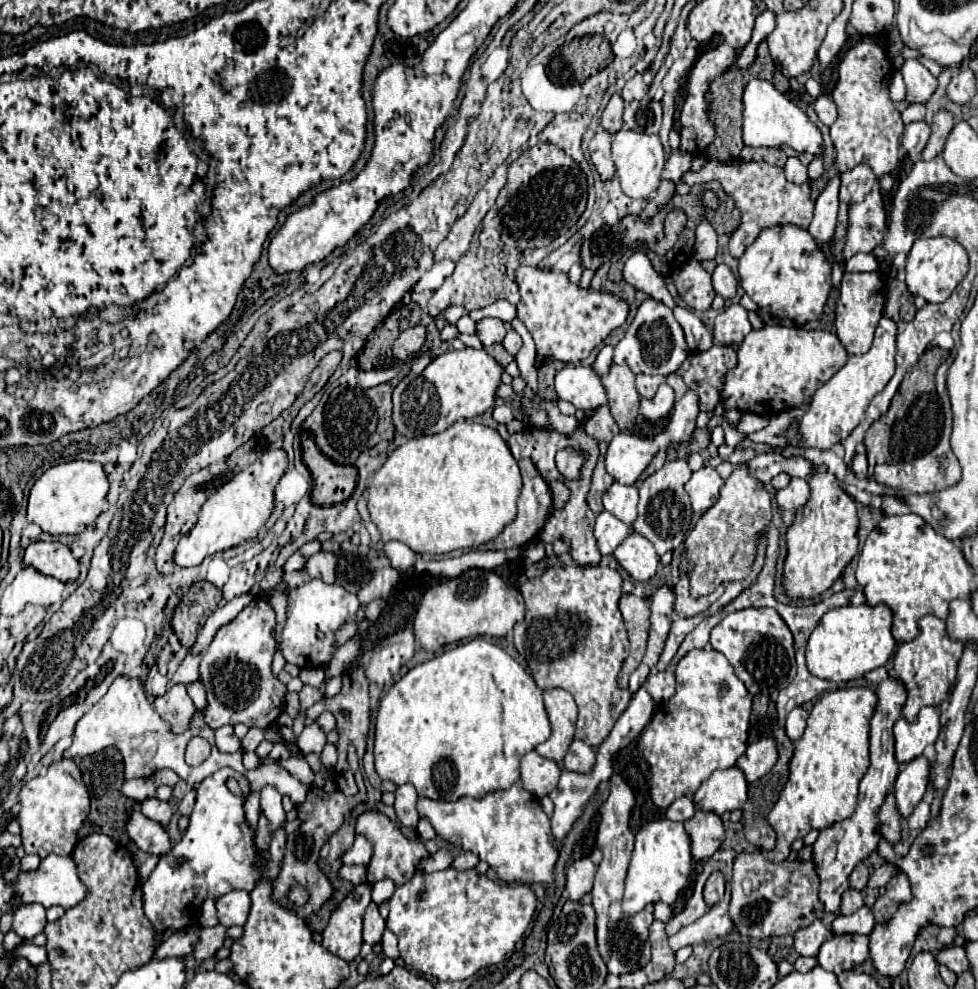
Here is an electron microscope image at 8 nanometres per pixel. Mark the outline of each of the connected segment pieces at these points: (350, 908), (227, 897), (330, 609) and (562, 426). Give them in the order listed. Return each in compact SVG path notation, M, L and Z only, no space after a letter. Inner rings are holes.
M361 883L357 885L349 897L341 901L337 911L331 915L329 925L323 931L321 945L329 949L329 953L353 961L361 951L361 917L371 903L371 887Z
M229 891L217 901L217 917L225 927L245 925L249 917L249 893L247 891Z
M311 579L309 583L291 589L287 597L287 623L281 643L283 657L297 667L327 667L335 653L335 629L339 629L345 621L355 621L359 607L359 599L337 583L329 585L321 579ZM319 631L325 633L325 639L317 639Z
M539 399L539 407L541 407L543 411L547 411L549 421L551 421L551 427L553 427L555 431L565 433L565 435L571 435L571 433L577 429L579 421L577 421L575 417L563 415L563 413L559 411L559 407L557 407L557 401L545 401L545 399Z

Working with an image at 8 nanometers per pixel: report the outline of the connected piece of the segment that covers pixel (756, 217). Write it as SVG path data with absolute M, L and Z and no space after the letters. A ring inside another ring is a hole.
M707 161L705 167L699 173L685 173L683 181L689 185L703 183L717 179L723 189L733 197L735 205L741 211L741 225L733 231L729 241L729 253L733 257L741 257L741 253L757 239L757 233L761 229L767 229L769 225L801 225L801 229L807 229L813 219L813 201L811 193L807 193L807 183L797 185L789 183L785 179L783 169L767 165L767 163L755 163L755 161L739 161L739 163L715 163Z

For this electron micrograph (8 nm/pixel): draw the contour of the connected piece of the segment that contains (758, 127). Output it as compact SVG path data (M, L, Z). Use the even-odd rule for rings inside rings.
M751 79L743 89L743 143L749 147L781 147L789 145L799 153L821 157L823 137L805 111L789 101L769 81Z

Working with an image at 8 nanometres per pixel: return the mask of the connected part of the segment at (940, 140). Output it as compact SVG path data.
M941 109L941 111L935 113L933 123L931 123L931 131L933 133L931 133L931 139L929 139L927 147L923 149L921 159L931 161L933 157L937 157L941 153L941 149L943 149L943 145L947 141L947 135L951 133L953 125L955 125L955 113L947 111L947 109Z

